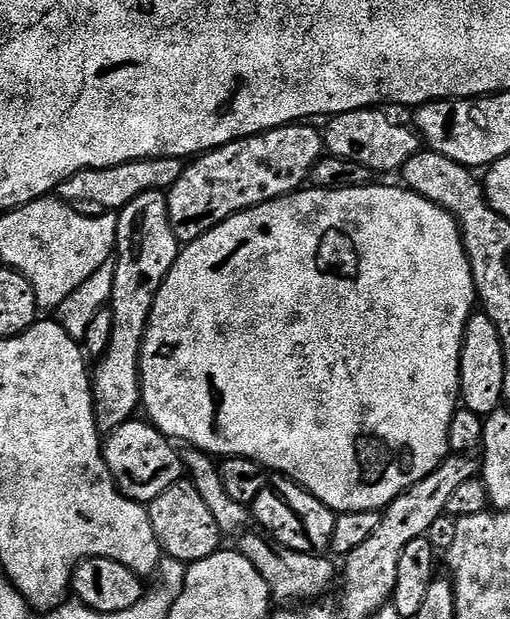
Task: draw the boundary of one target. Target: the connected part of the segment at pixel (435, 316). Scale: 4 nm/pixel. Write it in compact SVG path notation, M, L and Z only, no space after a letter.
M371 183L364 187L352 187L351 189L316 189L313 187L303 187L296 193L289 193L286 197L281 197L275 201L269 201L263 205L252 207L243 213L232 215L224 223L212 227L200 239L189 242L179 252L176 263L172 271L164 279L160 291L156 295L156 303L152 303L152 311L148 319L146 337L142 341L142 356L140 358L140 368L142 371L142 404L141 408L146 409L145 416L151 425L157 427L160 432L169 437L175 443L181 443L186 447L203 449L215 459L225 459L227 457L243 457L252 459L257 465L274 475L288 477L295 481L297 485L307 489L316 499L324 502L335 514L351 513L352 511L379 511L385 510L387 505L393 503L396 498L408 487L420 483L440 463L451 456L450 444L448 443L448 431L452 427L454 413L460 408L460 394L458 384L460 383L460 355L462 354L462 340L466 324L470 314L476 309L476 290L474 287L474 276L470 260L466 254L466 248L462 242L462 231L456 220L455 214L449 213L446 209L441 209L436 203L416 195L410 189L394 185L378 185Z

